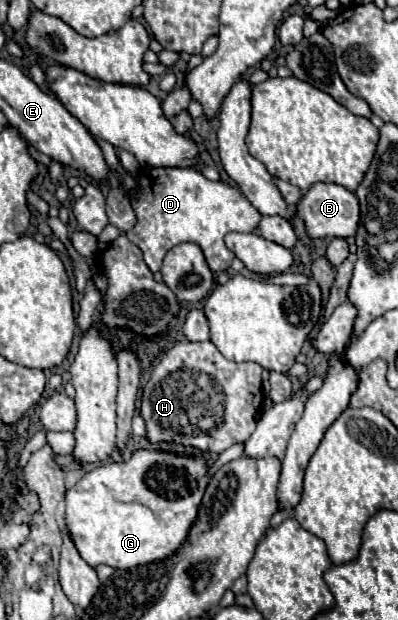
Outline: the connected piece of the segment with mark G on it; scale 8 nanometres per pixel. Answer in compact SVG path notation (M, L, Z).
M133 450L129 460L117 464L109 462L87 472L73 488L65 492L65 524L67 530L89 566L107 564L111 568L127 570L141 564L161 562L179 552L189 536L191 526L197 522L201 498L211 482L207 454L187 456L167 450Z

